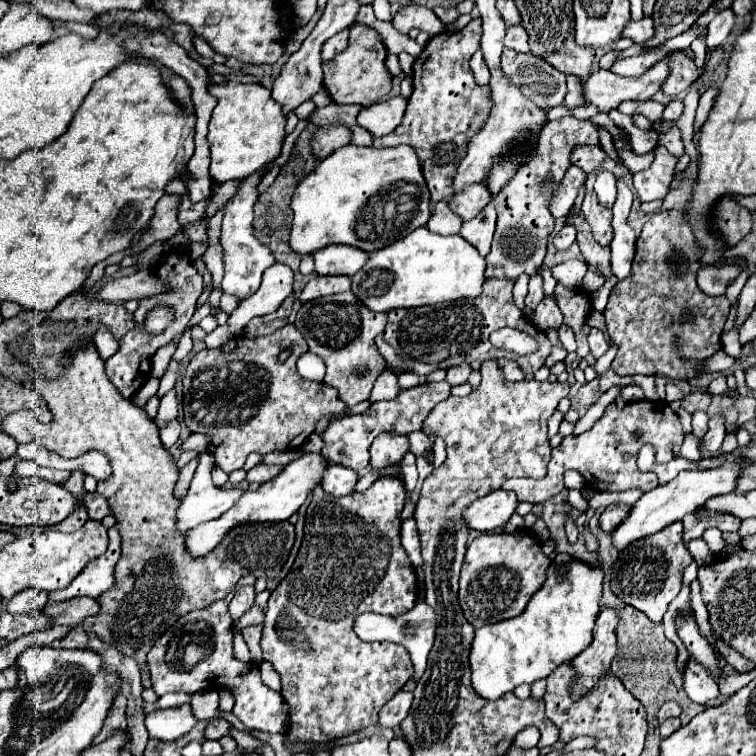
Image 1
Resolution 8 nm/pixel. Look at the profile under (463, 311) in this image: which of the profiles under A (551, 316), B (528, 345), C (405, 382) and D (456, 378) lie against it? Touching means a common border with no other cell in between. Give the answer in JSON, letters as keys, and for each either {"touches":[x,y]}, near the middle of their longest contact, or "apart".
{"A":{"touches":[536,325]},"B":{"touches":[508,349]},"C":{"touches":[413,372]},"D":{"touches":[458,365]}}

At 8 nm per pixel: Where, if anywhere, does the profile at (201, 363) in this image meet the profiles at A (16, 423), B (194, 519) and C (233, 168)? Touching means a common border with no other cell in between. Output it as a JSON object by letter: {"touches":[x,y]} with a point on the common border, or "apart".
{"A":"apart","B":{"touches":[212,455]},"C":"apart"}

